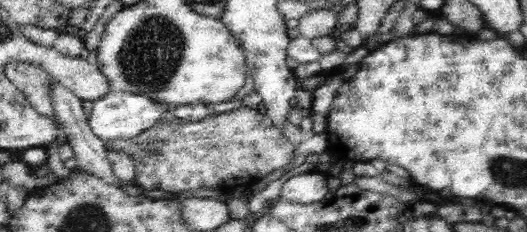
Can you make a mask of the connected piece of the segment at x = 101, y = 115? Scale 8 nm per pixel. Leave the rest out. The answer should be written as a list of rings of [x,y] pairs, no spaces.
[[[112,90],[94,102],[94,108],[88,117],[91,131],[103,141],[113,141],[116,138],[134,138],[147,128],[160,121],[162,114],[170,109],[155,100],[150,100],[143,94]]]

